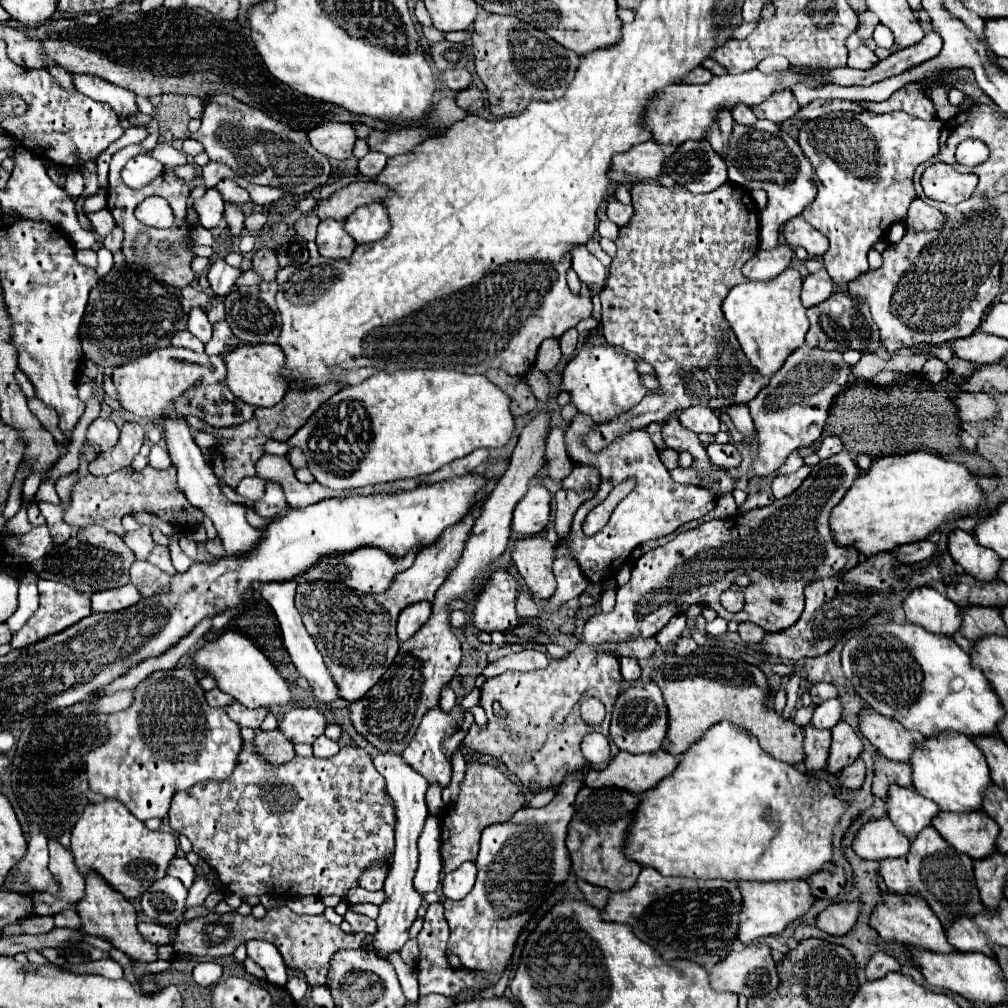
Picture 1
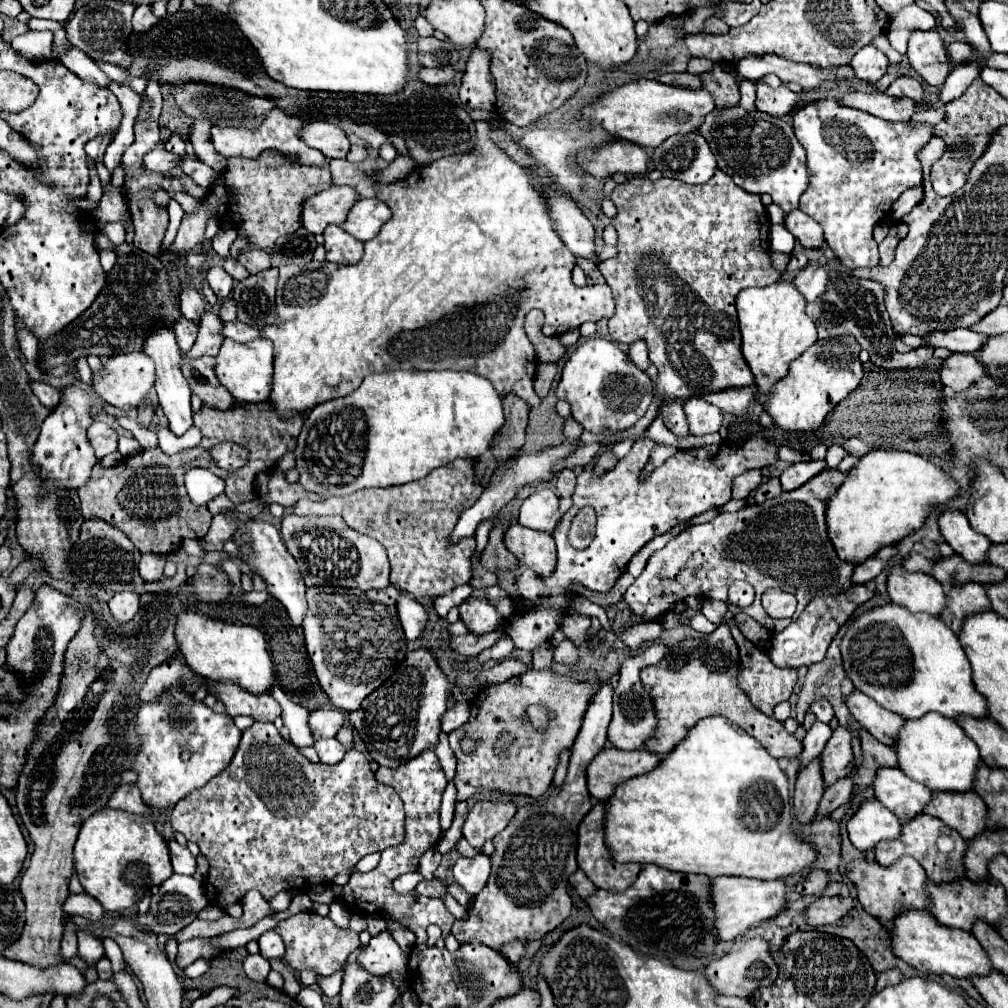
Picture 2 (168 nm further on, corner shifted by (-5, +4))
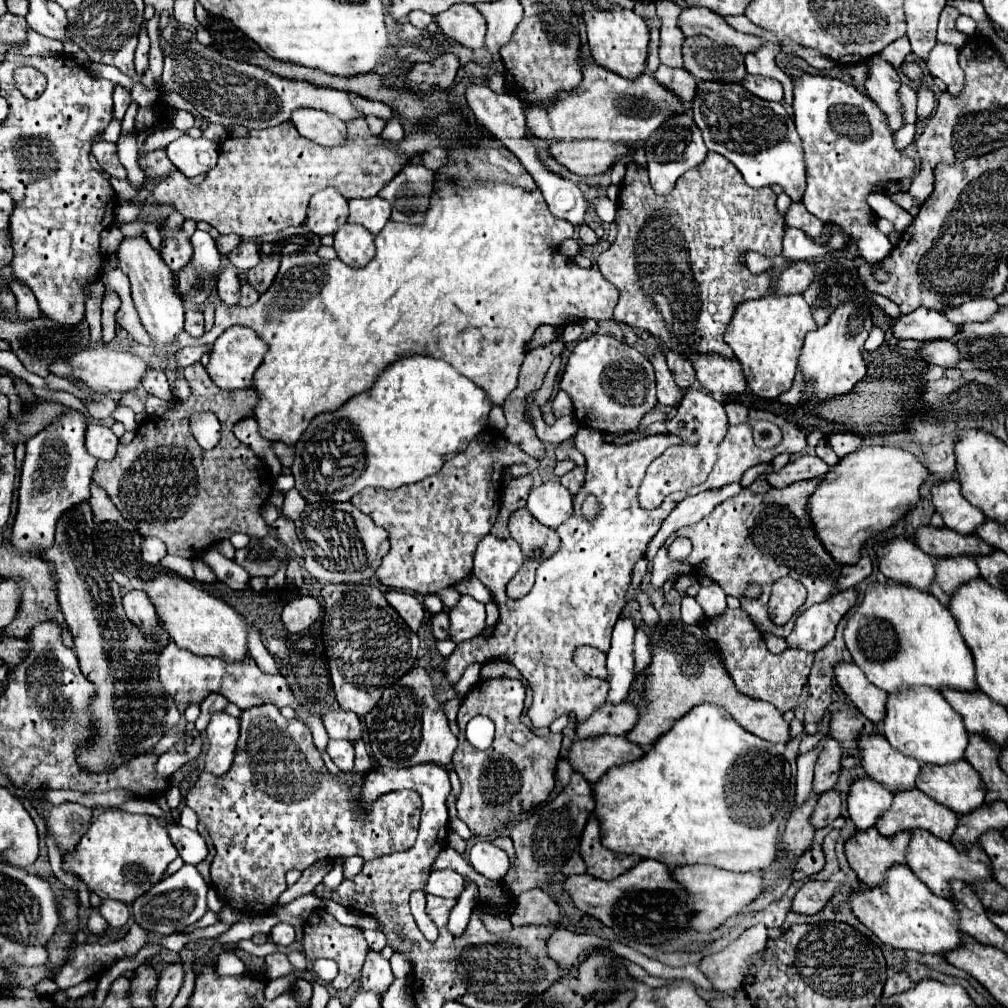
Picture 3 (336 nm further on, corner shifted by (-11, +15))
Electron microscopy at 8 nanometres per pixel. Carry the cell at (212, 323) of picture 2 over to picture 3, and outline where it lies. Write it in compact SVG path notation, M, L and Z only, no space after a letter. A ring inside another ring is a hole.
M202 345L202 347L184 347L184 349L180 349L178 351L178 357L176 357L178 359L178 369L184 369L184 367L200 361L200 357L202 357L202 353L206 349L210 349L210 347L208 345Z

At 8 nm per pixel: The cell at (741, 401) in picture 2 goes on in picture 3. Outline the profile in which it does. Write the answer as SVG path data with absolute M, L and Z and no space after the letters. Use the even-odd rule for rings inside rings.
M692 353L688 355L696 371L696 379L706 391L712 393L742 393L746 379L736 357L720 357L718 353Z

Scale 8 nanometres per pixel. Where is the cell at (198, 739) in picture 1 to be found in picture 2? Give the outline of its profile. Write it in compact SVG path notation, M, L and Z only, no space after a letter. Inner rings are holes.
M172 686L156 700L144 702L136 714L136 734L140 738L140 748L130 770L138 774L136 786L140 788L142 802L154 812L170 808L170 802L176 804L226 770L242 736L232 716L218 714L204 702L194 700L184 686ZM185 750L190 752L188 760L181 759Z

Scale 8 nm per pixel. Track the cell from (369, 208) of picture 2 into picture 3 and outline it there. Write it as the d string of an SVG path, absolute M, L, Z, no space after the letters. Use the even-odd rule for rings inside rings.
M380 197L352 199L350 201L348 223L362 225L372 235L380 233L382 227L388 223L388 219L390 219L390 203L388 201L382 201Z

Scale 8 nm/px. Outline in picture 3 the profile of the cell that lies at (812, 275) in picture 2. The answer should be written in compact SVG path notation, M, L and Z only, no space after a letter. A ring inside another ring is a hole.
M798 261L788 265L780 277L774 281L772 291L776 295L794 295L794 293L802 293L808 285L810 279L814 279L814 263L806 263L806 261Z

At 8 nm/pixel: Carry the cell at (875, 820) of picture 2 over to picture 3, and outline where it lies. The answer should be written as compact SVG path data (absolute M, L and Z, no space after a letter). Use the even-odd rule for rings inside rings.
M870 777L856 779L848 791L848 815L854 821L856 829L866 831L874 827L880 813L890 809L892 797L894 795L878 781Z

